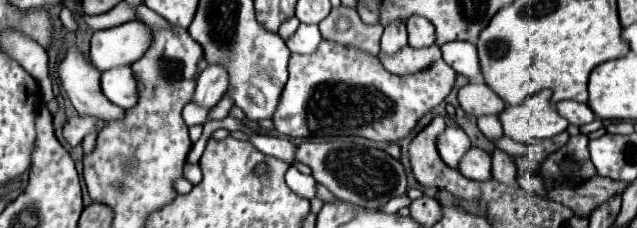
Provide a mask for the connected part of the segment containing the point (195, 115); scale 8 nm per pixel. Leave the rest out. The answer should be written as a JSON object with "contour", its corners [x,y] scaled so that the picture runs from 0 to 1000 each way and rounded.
{"contour":[[[303,452],[300,461],[294,461],[290,478],[287,478],[287,522],[290,522],[290,539],[300,557],[300,548],[319,548],[322,531],[325,531],[325,487],[319,478],[312,478],[312,469],[306,469]]]}

